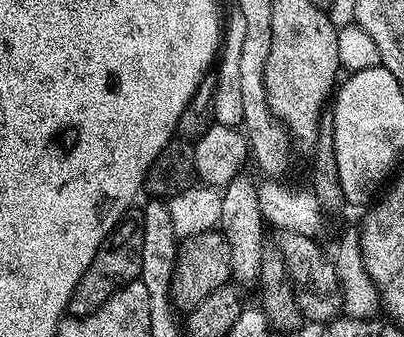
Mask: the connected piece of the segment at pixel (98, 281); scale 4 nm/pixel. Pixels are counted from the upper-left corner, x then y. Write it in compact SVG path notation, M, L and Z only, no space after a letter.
M126 216L105 237L103 244L99 244L99 252L95 252L95 260L87 264L87 272L83 272L79 284L75 284L75 292L69 301L68 313L74 318L82 318L95 312L115 291L122 290L129 283L140 279L142 264L143 224L140 217Z

